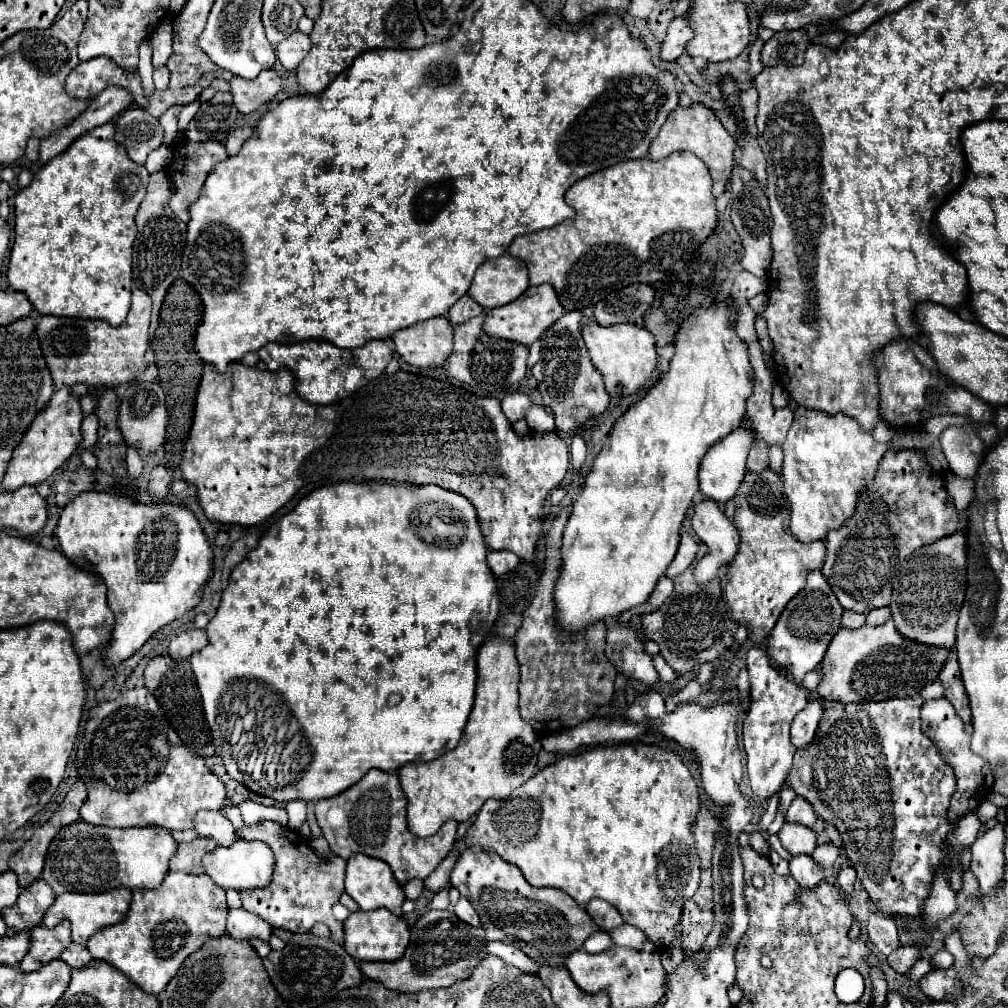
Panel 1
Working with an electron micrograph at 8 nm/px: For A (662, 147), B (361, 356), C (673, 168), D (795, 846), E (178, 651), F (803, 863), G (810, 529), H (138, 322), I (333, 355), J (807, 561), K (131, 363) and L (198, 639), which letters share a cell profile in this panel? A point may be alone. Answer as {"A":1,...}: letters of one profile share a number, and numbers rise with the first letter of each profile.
{"A":1,"B":2,"C":3,"D":4,"E":5,"F":6,"G":7,"H":8,"I":2,"J":9,"K":8,"L":5}

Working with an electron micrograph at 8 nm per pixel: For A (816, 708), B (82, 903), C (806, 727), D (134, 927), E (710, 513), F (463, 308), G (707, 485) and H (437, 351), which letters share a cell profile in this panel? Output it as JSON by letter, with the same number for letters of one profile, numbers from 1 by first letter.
{"A":1,"B":2,"C":1,"D":3,"E":4,"F":5,"G":6,"H":7}

